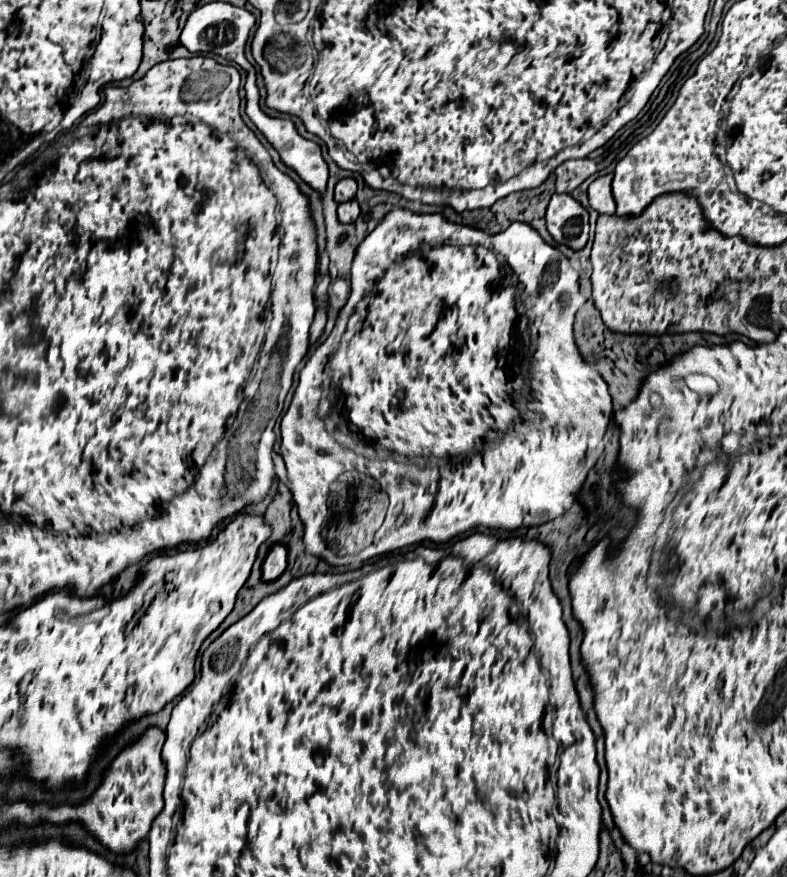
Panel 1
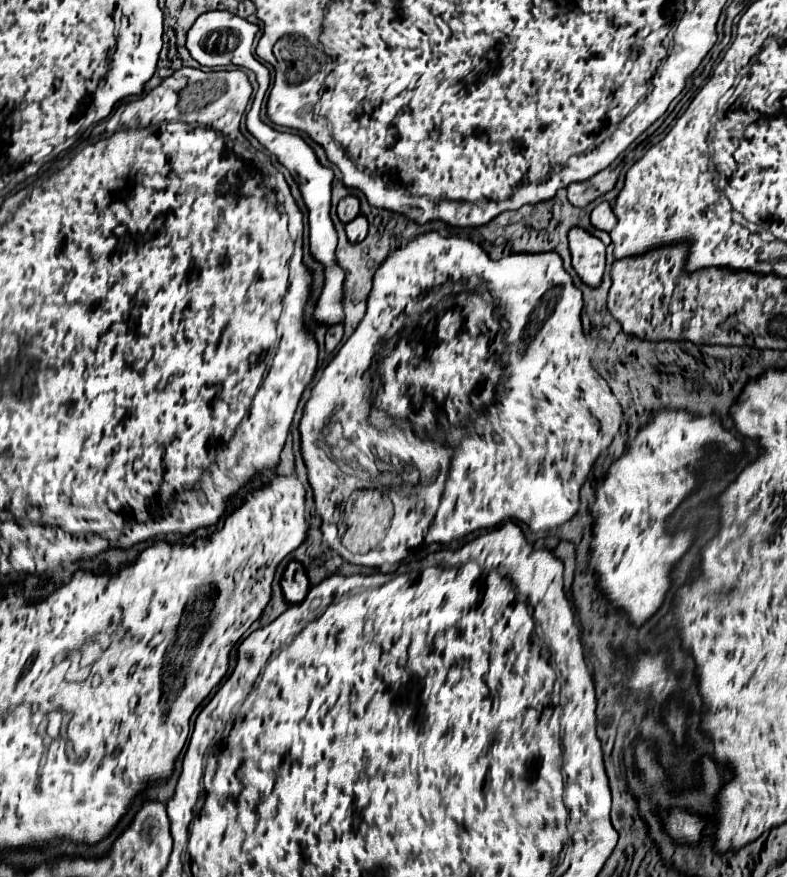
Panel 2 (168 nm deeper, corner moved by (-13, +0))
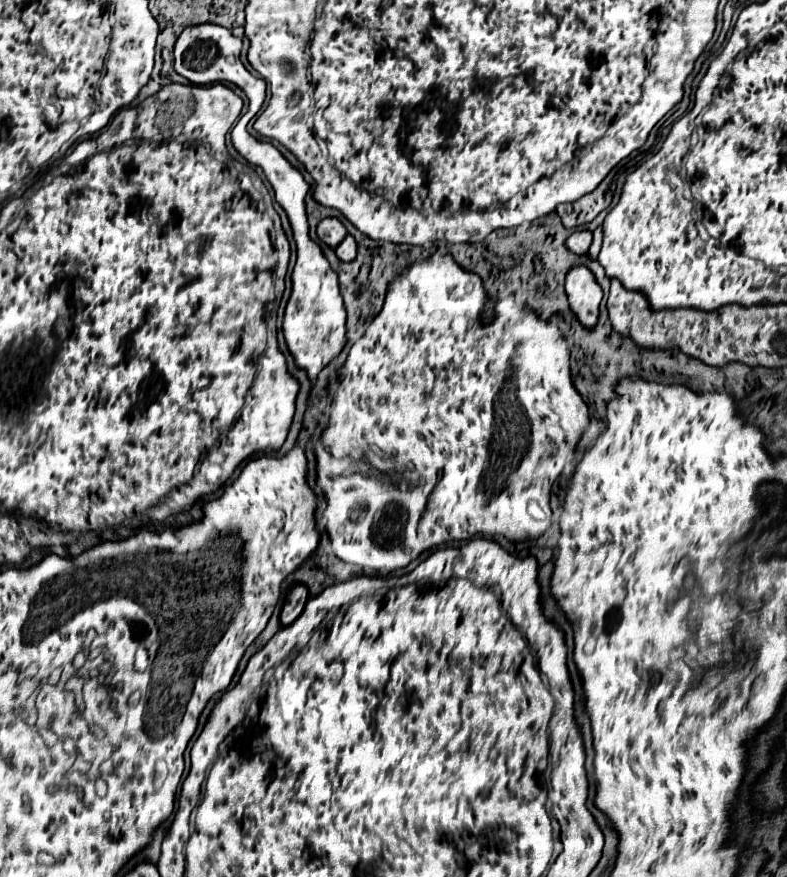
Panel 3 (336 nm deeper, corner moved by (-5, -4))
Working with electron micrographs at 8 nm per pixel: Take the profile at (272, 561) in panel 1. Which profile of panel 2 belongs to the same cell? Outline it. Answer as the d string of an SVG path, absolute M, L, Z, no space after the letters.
M291 561L289 563L289 567L283 573L281 587L283 587L283 593L285 593L287 603L295 605L295 603L301 603L305 599L305 595L311 589L311 585L309 585L307 573L305 573L305 569L303 569L301 563L297 563L297 561Z

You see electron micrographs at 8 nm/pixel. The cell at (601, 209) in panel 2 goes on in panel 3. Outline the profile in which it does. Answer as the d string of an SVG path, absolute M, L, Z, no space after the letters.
M587 229L575 231L575 233L567 239L567 247L569 247L573 253L577 253L577 255L585 253L585 251L591 247L591 243L593 243L593 231L587 231Z

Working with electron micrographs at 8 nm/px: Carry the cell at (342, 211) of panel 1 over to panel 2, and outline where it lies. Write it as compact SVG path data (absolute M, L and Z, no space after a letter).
M359 215L359 217L353 219L351 223L347 223L347 227L345 227L345 231L347 231L347 239L349 239L351 243L359 243L359 241L363 241L365 235L367 235L367 227L369 227L369 223L365 221L363 215Z

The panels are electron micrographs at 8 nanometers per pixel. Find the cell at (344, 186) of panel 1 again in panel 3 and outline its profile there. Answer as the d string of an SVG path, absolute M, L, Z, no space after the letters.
M327 217L327 219L323 219L323 221L319 223L317 235L319 235L319 239L321 239L323 243L327 243L327 245L331 245L331 247L337 247L337 245L345 239L347 229L345 229L345 225L341 223L341 219L337 219L337 217Z

